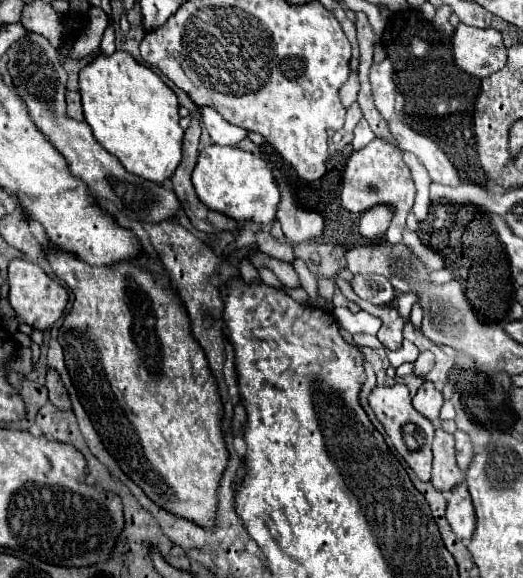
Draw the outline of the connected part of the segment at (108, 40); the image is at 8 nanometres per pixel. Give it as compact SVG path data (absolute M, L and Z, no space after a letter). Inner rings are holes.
M110 23L108 29L104 31L104 37L102 37L102 43L100 43L100 49L102 53L114 53L114 25Z

